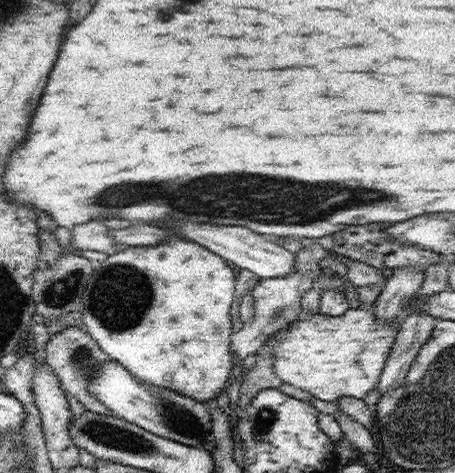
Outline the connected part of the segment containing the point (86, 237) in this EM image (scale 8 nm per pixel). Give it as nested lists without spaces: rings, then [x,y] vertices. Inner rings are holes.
[[[91,220],[85,223],[74,225],[72,230],[73,234],[71,239],[71,250],[76,248],[83,250],[91,249],[95,251],[102,251],[103,253],[107,253],[109,256],[117,252],[115,251],[115,248],[113,248],[113,246],[117,244],[117,241],[108,234],[109,229],[101,220]]]

